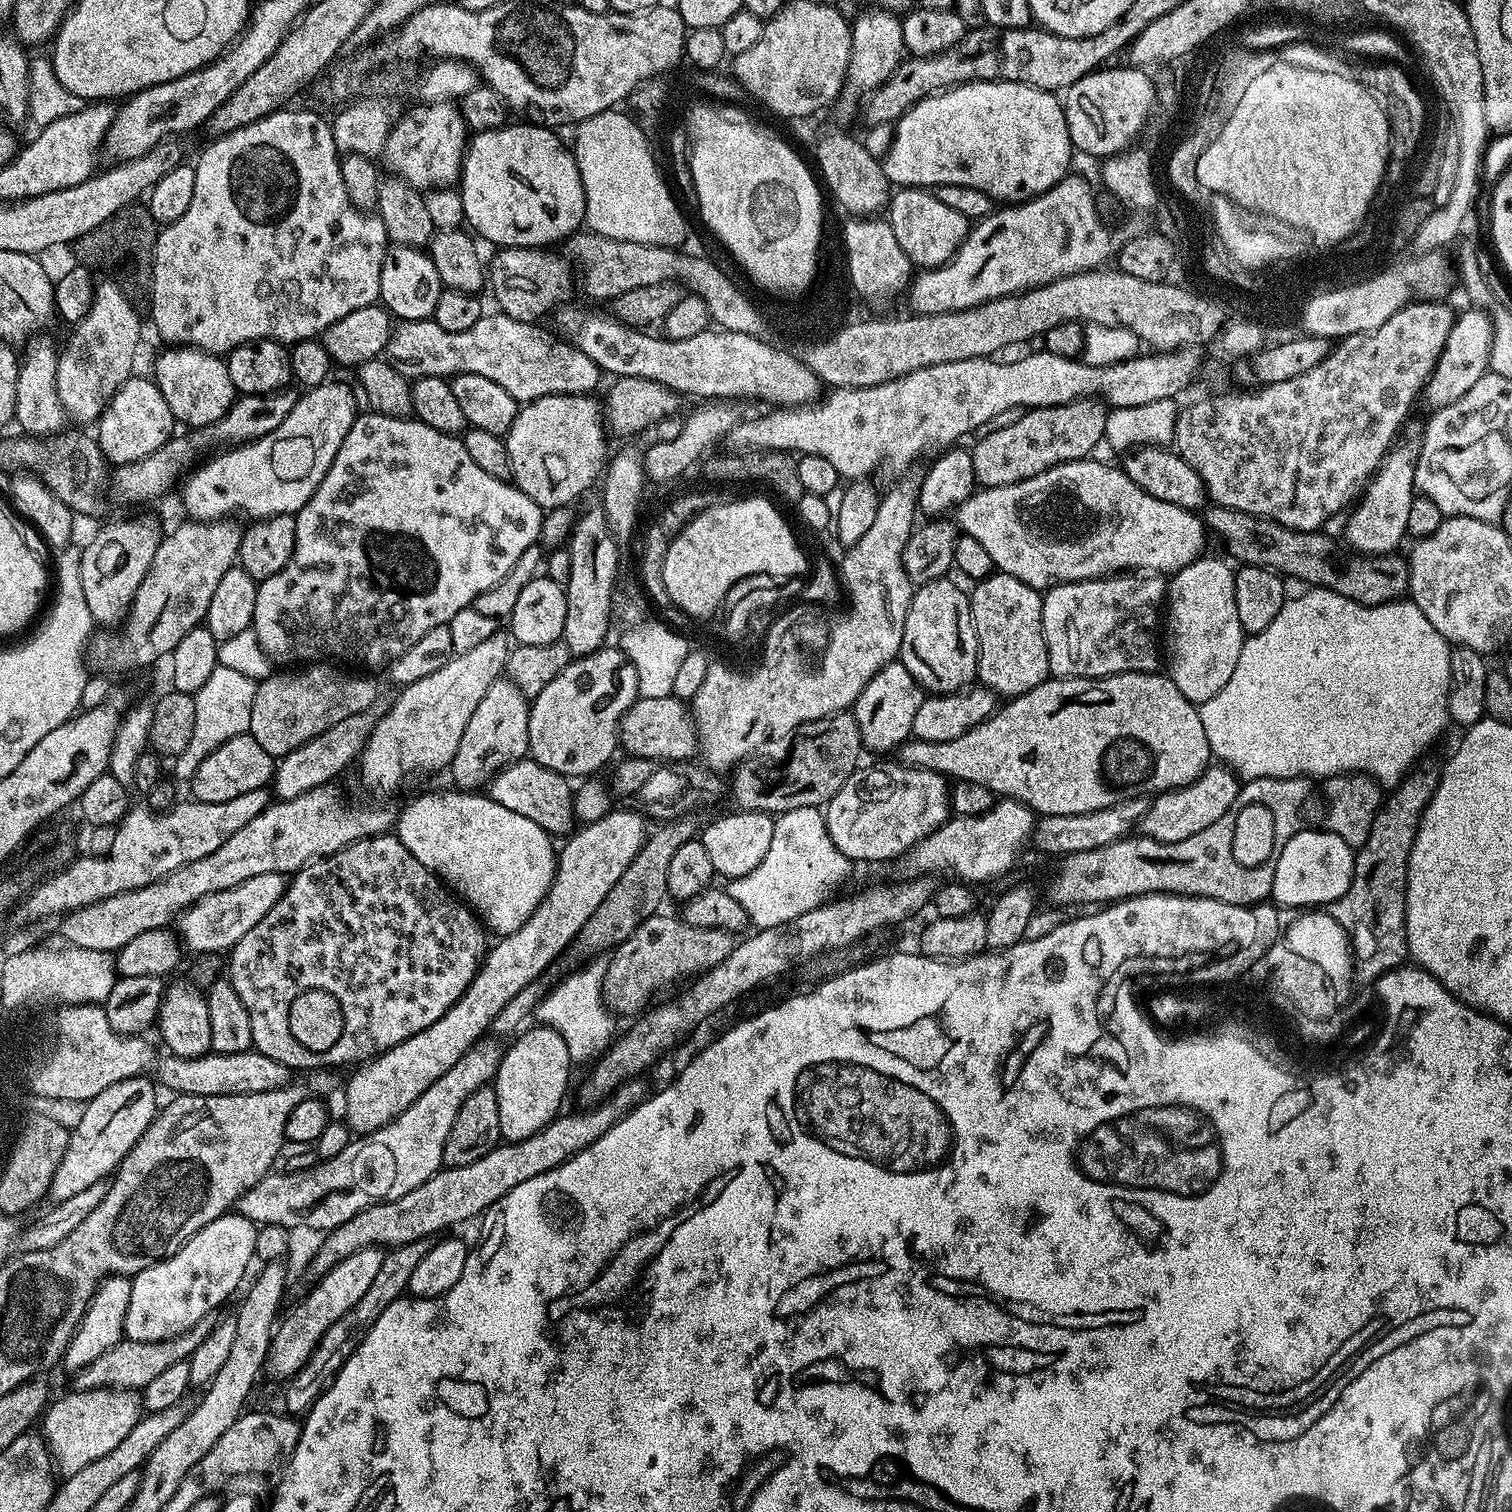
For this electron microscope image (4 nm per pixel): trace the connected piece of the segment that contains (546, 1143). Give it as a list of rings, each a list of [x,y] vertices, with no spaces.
[[[633,1078],[616,1085],[616,1091],[600,1101],[585,1107],[584,1112],[576,1112],[573,1116],[557,1115],[542,1130],[530,1134],[525,1140],[501,1142],[483,1156],[478,1162],[470,1162],[470,1166],[457,1168],[441,1167],[429,1180],[422,1182],[410,1194],[402,1194],[397,1200],[387,1200],[381,1204],[370,1206],[354,1218],[342,1222],[342,1226],[333,1228],[323,1237],[324,1240],[316,1248],[308,1268],[313,1277],[325,1276],[342,1258],[350,1258],[359,1248],[377,1246],[395,1246],[409,1244],[415,1240],[433,1237],[434,1232],[442,1228],[452,1228],[455,1224],[464,1224],[467,1220],[479,1217],[497,1204],[502,1197],[518,1182],[526,1182],[526,1178],[534,1178],[546,1170],[565,1164],[571,1156],[575,1156],[581,1148],[589,1148],[606,1130],[610,1130],[627,1112],[632,1111],[641,1100],[645,1099],[643,1079]]]

